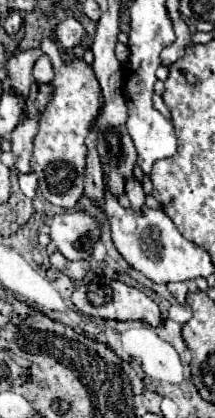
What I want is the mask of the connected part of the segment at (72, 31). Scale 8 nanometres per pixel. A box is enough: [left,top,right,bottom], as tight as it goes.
[56,17,86,49]

